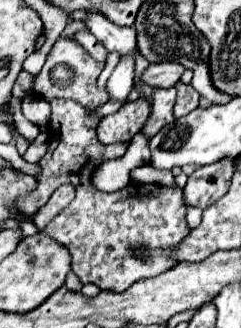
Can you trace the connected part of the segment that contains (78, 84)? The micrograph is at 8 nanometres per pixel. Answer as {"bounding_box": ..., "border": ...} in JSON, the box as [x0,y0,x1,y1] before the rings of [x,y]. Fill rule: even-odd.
{"bounding_box":[35,38,109,110],"border":[[[59,38],[51,52],[47,54],[45,66],[41,70],[41,74],[35,78],[35,94],[51,100],[51,98],[69,98],[69,100],[77,100],[81,106],[89,108],[89,110],[97,110],[99,106],[103,106],[109,100],[109,92],[103,88],[97,88],[97,78],[103,72],[105,62],[97,62],[93,60],[87,50],[83,46],[79,46],[73,38]]]}

